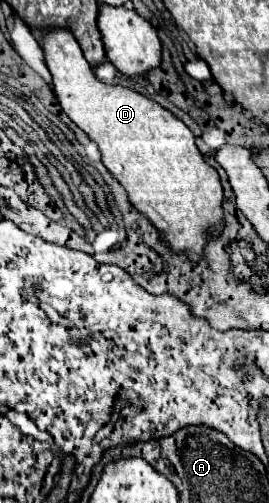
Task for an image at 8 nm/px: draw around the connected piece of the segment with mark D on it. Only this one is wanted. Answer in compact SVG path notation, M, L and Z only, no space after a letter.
M49 30L43 36L43 52L47 68L53 76L53 92L57 102L61 104L63 112L97 144L101 162L127 190L127 198L133 208L159 230L159 238L167 242L173 252L185 254L191 258L191 262L199 262L205 256L205 246L213 234L219 236L223 232L223 188L217 170L205 164L201 152L197 150L193 132L177 116L173 116L157 102L145 98L143 94L99 82L69 30Z

